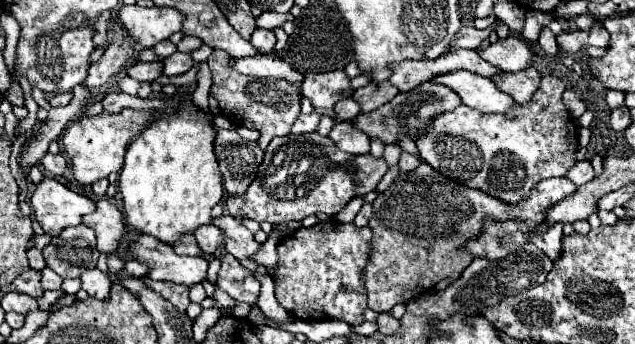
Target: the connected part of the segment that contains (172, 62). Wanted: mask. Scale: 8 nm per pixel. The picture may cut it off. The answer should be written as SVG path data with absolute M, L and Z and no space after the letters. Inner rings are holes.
M175 52L173 56L169 56L169 58L163 60L163 70L161 70L161 74L167 76L167 78L171 78L171 76L181 76L181 74L185 74L187 70L191 70L191 66L193 66L193 60L191 60L189 54Z

